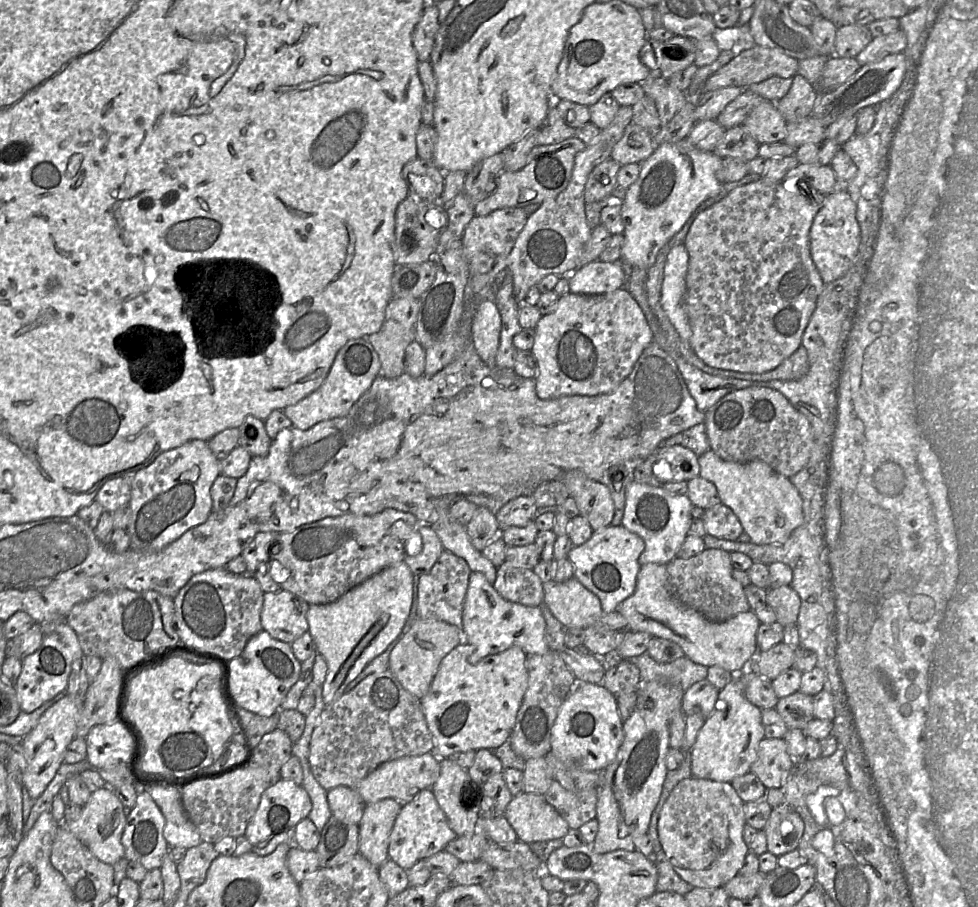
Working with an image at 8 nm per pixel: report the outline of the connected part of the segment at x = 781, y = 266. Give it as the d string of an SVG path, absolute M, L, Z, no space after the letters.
M756 181L735 188L720 201L696 216L683 243L689 255L683 306L692 331L689 344L706 365L736 372L764 373L779 366L801 346L803 333L816 308L817 299L824 289L823 279L811 257L809 234L825 197L815 189L812 189L810 193L803 193L801 189L798 193L792 193L785 189L781 182Z

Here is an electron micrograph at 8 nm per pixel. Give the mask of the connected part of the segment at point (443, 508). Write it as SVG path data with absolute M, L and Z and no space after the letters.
M442 496L436 499L437 519L431 527L439 536L445 550L463 558L472 572L484 574L493 584L497 567L471 544L466 526L450 515L451 505L456 498L459 497Z

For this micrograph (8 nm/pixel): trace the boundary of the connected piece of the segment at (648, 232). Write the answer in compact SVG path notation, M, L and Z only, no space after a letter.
M686 139L663 143L641 165L638 179L627 190L622 203L624 243L621 260L632 267L650 268L659 250L683 227L695 209L721 191L716 172L722 158L702 151Z

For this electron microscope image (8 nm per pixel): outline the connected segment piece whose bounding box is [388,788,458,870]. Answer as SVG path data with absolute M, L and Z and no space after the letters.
M431 788L419 791L408 803L401 806L392 828L388 846L389 858L408 870L417 861L444 850L458 835L449 826L445 812L440 807Z

